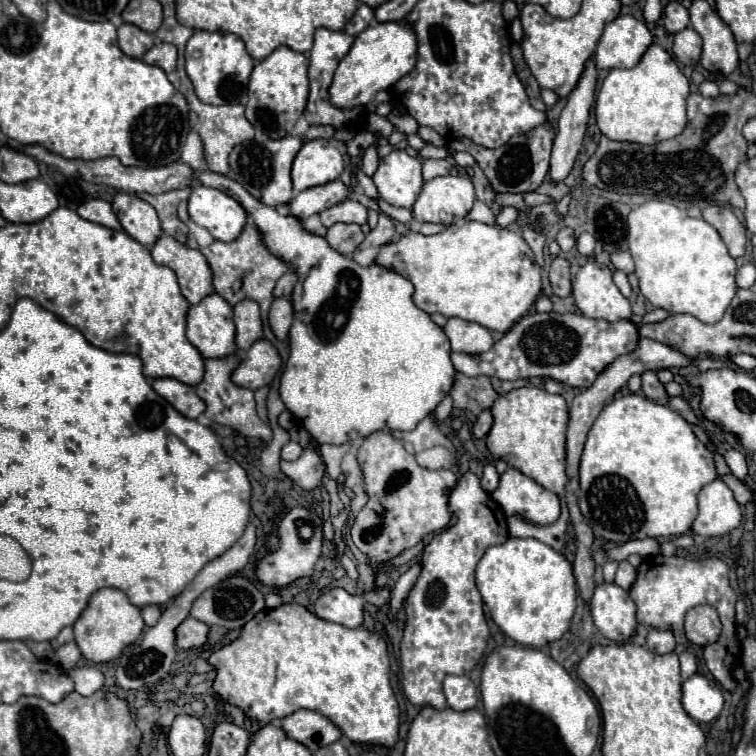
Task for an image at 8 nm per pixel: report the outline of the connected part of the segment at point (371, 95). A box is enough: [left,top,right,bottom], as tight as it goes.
[329,23,415,109]

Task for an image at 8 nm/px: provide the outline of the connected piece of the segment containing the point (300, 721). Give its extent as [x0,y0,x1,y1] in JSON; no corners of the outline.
[279,709,341,751]

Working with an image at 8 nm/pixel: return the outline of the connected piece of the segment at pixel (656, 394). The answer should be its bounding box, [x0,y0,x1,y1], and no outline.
[641,371,671,405]

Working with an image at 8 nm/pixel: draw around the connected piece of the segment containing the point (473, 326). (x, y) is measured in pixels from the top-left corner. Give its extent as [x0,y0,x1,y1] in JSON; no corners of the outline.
[443,317,493,355]

